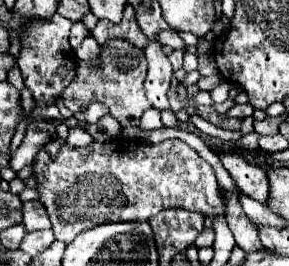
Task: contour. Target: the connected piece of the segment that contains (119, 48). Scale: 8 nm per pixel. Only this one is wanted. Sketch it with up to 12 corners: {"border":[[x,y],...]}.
{"border":[[122,40],[102,48],[102,68],[78,62],[62,94],[80,112],[98,100],[122,126],[140,126],[146,56]]}

